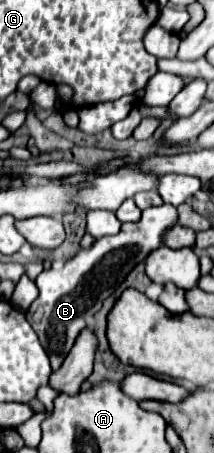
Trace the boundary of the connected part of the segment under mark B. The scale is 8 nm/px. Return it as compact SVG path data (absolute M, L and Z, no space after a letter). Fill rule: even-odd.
M162 204L156 208L146 208L138 222L122 224L122 230L116 236L98 238L88 250L80 250L62 268L48 268L38 274L38 278L48 278L48 284L40 286L40 296L28 308L26 318L40 336L40 342L50 356L52 370L62 366L80 330L88 326L90 318L102 308L104 300L114 294L120 280L126 278L138 262L146 260L150 252L164 244L164 234L176 226L176 222L178 212L174 206Z

